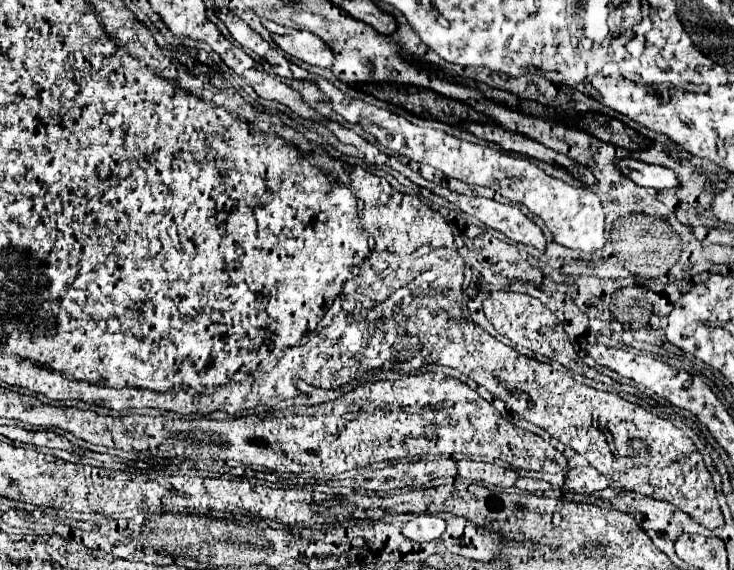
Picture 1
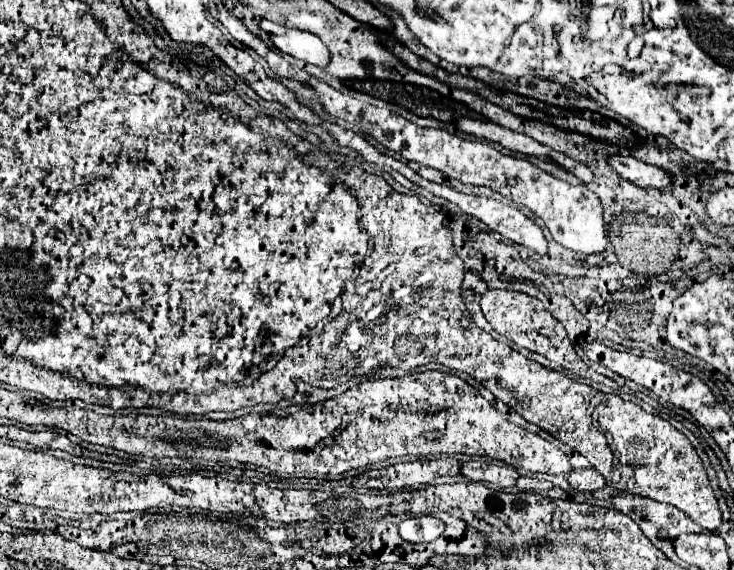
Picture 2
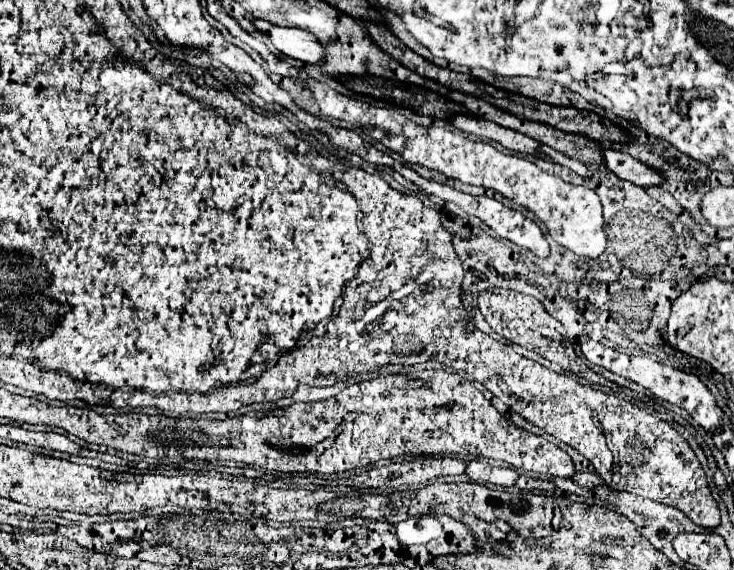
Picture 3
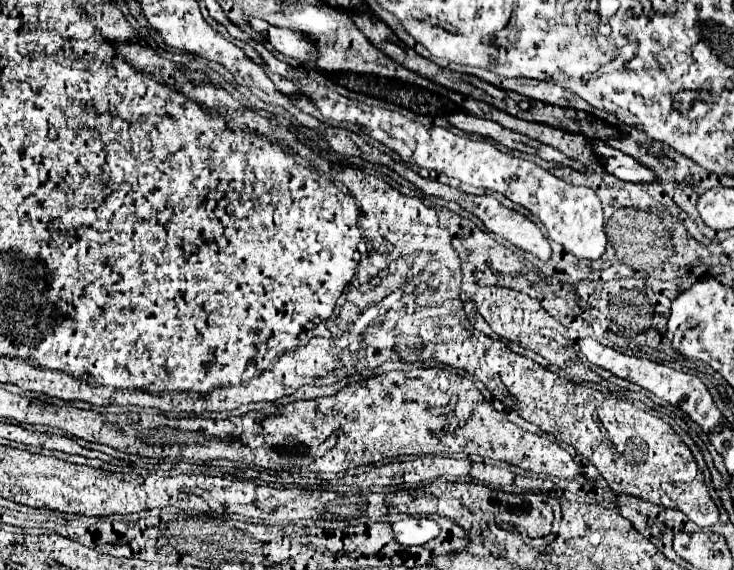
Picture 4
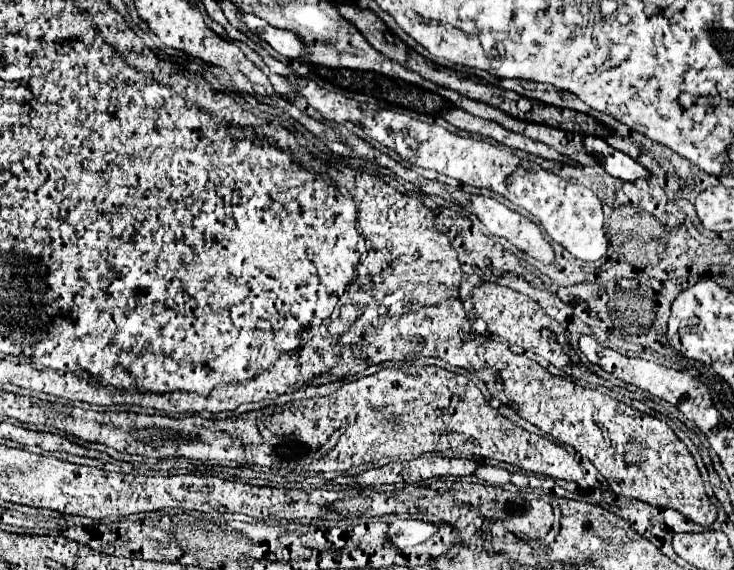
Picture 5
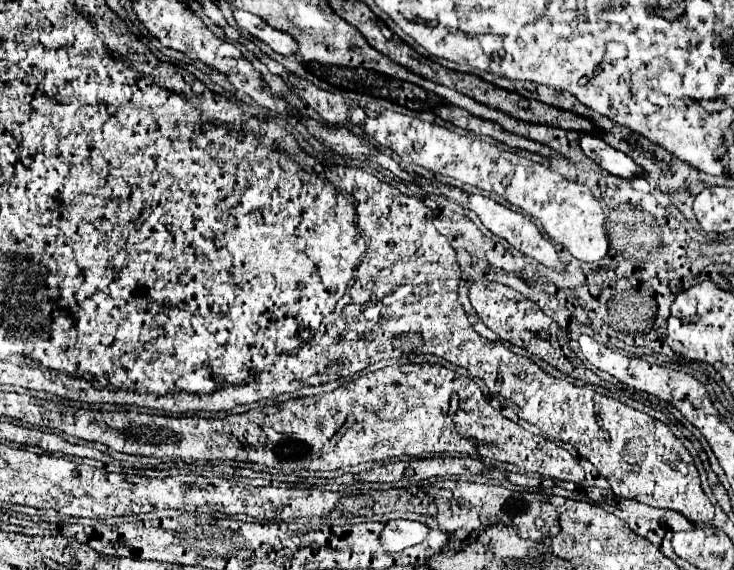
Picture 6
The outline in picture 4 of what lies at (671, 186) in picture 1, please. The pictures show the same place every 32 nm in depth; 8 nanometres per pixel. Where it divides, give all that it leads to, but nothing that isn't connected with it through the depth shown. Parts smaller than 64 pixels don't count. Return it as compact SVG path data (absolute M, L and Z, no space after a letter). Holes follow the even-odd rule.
M590 140L590 142L594 144L594 150L600 156L602 166L610 174L614 174L616 178L626 180L626 182L636 182L636 184L652 184L652 182L658 180L658 176L650 168L642 166L640 162L636 162L628 154L624 154L620 150L614 150L608 144L598 142L598 140Z

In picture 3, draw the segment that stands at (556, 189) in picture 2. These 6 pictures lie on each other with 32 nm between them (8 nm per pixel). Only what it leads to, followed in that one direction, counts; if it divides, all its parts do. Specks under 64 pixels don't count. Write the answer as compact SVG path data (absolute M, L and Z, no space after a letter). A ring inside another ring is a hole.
M312 80L312 84L306 84L314 92L314 98L320 104L320 112L324 116L332 118L342 118L348 122L354 122L366 136L378 140L392 152L398 152L406 162L410 164L420 164L432 170L438 170L446 174L448 178L456 178L464 184L472 186L484 186L500 192L502 196L514 200L516 204L528 208L534 212L548 228L550 236L562 244L564 248L580 254L580 256L600 256L606 248L606 232L604 232L604 220L602 220L602 204L600 198L588 190L586 186L574 186L564 182L562 178L548 174L540 170L536 164L502 154L488 142L474 142L470 138L464 138L460 134L454 134L444 128L430 128L426 132L424 126L414 124L412 120L404 118L395 110L388 110L384 107L369 105L362 115L362 120L358 118L358 106L360 102L348 102L344 96L338 98L338 94L328 98L328 86L320 84L318 80Z

